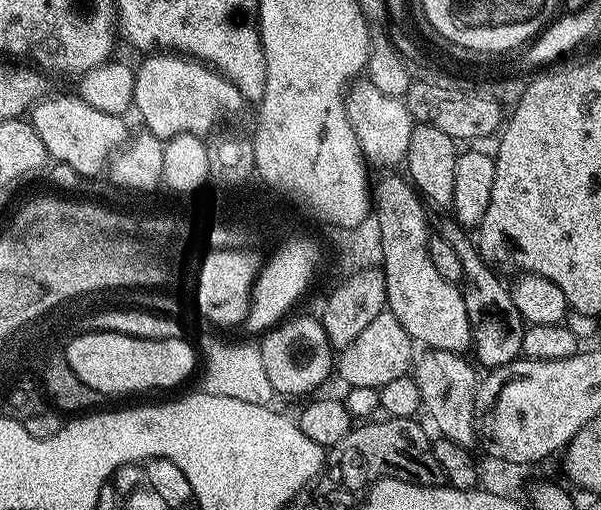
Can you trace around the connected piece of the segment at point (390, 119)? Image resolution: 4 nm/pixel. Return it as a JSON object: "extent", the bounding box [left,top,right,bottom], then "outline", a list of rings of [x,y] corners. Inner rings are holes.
{"extent":[346,78,417,166],"outline":[[[366,78],[356,79],[346,91],[346,116],[349,118],[351,129],[358,139],[364,155],[374,164],[381,166],[402,165],[412,142],[412,134],[417,124],[406,101],[391,96],[375,86]]]}

